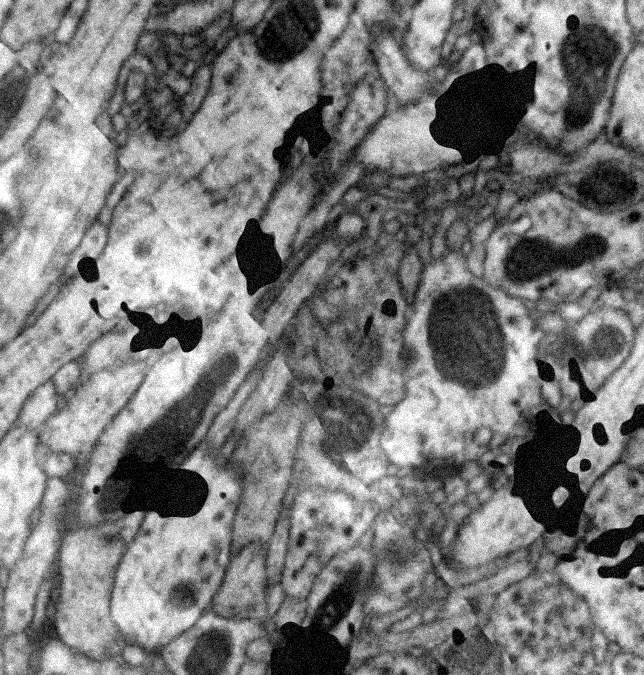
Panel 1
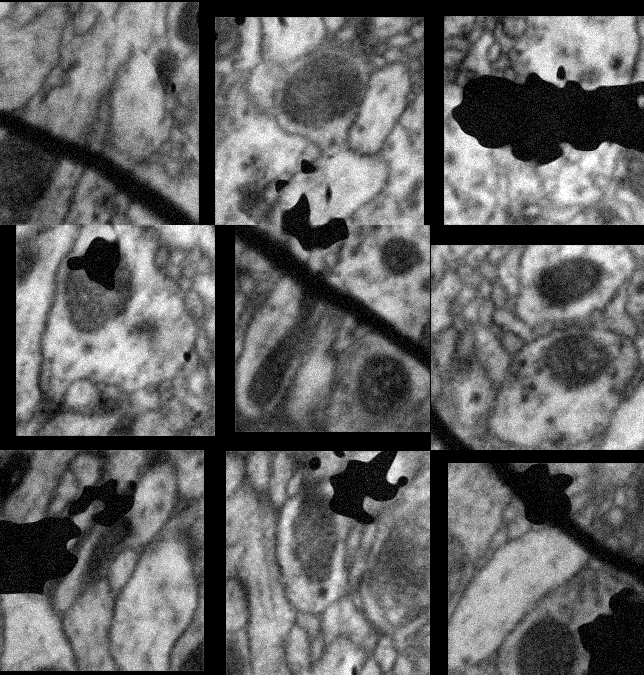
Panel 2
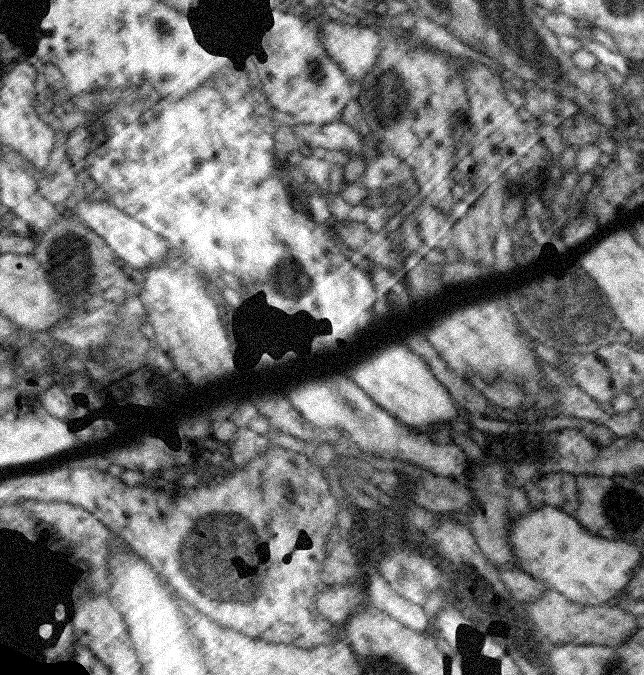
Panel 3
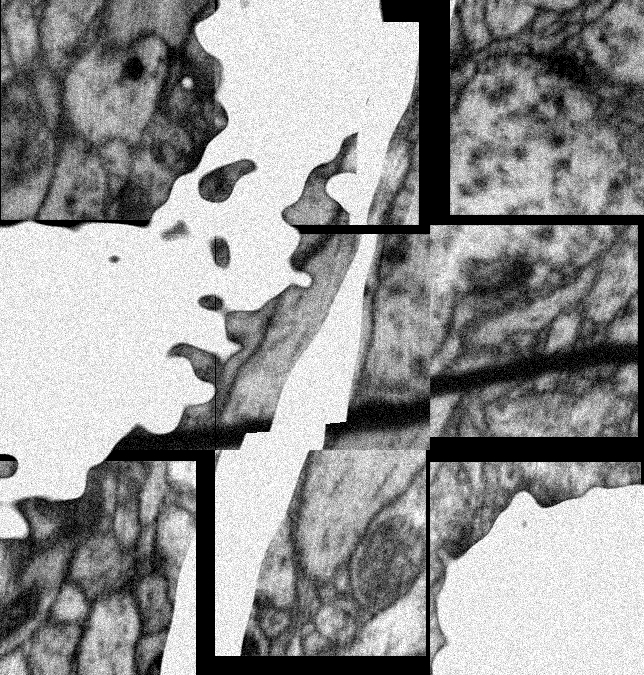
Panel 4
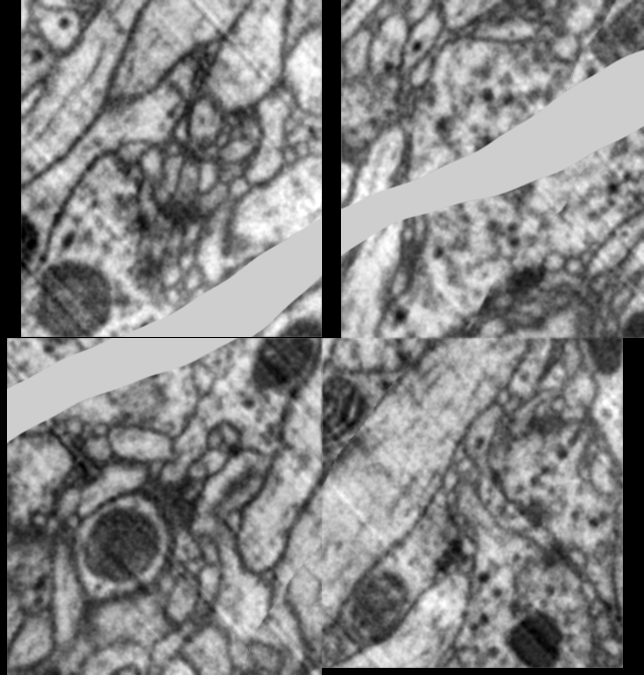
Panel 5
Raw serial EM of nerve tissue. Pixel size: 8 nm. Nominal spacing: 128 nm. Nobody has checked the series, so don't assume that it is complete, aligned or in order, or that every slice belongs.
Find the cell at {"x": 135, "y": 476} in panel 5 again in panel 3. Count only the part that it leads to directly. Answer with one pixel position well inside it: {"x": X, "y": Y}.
{"x": 381, "y": 594}

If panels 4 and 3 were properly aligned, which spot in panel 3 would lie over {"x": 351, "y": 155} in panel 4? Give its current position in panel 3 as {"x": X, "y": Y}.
{"x": 134, "y": 256}

